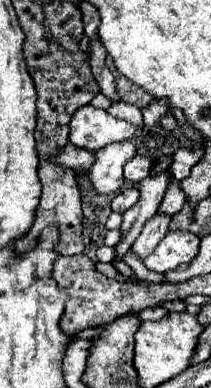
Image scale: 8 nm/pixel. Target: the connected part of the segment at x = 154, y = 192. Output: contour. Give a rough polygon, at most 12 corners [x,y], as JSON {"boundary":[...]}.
{"boundary":[[170,173],[148,175],[138,183],[140,199],[124,213],[124,237],[116,245],[120,259],[156,215]]}

